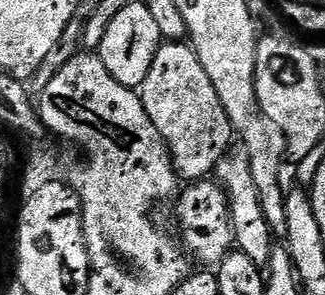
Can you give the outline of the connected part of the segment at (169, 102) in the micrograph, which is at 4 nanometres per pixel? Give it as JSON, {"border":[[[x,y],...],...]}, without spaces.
{"border":[[[164,41],[157,56],[153,56],[153,68],[145,76],[141,97],[149,120],[153,120],[153,128],[167,141],[171,162],[180,179],[194,184],[214,175],[215,166],[232,149],[233,131],[225,108],[221,108],[221,100],[217,100],[213,80],[201,68],[195,49],[186,41]]]}

